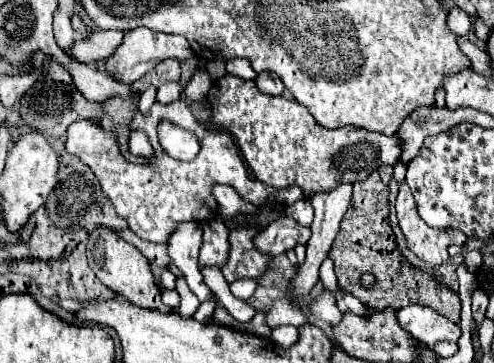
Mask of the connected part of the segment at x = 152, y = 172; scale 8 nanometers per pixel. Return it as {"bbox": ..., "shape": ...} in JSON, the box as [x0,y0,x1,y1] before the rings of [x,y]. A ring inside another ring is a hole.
{"bbox":[65,99,305,245],"shape":[[[177,99],[173,103],[155,101],[147,115],[135,113],[133,121],[129,123],[129,129],[147,133],[149,143],[153,147],[153,155],[147,157],[147,163],[135,165],[135,163],[127,161],[121,155],[117,133],[107,131],[93,121],[71,123],[69,131],[67,131],[65,149],[93,169],[95,177],[101,183],[103,193],[115,205],[117,215],[123,217],[129,223],[129,227],[133,229],[133,233],[145,241],[167,245],[171,233],[177,229],[179,223],[211,221],[217,215],[217,203],[211,193],[217,183],[231,185],[233,189],[237,189],[237,193],[245,201],[253,203],[255,207],[265,207],[265,205],[289,207],[289,205],[305,199],[305,193],[301,187],[293,185],[287,189],[273,189],[265,183],[251,179],[239,157],[233,135],[229,135],[227,129],[199,123],[195,119],[195,115],[191,113],[189,103],[185,99]],[[153,117],[169,117],[175,123],[181,123],[181,127],[189,127],[189,131],[193,131],[201,139],[201,155],[197,155],[197,159],[193,163],[181,163],[177,159],[169,159],[169,155],[165,155],[165,151],[161,151],[161,145],[157,143],[157,135],[155,135],[157,121]]]}

